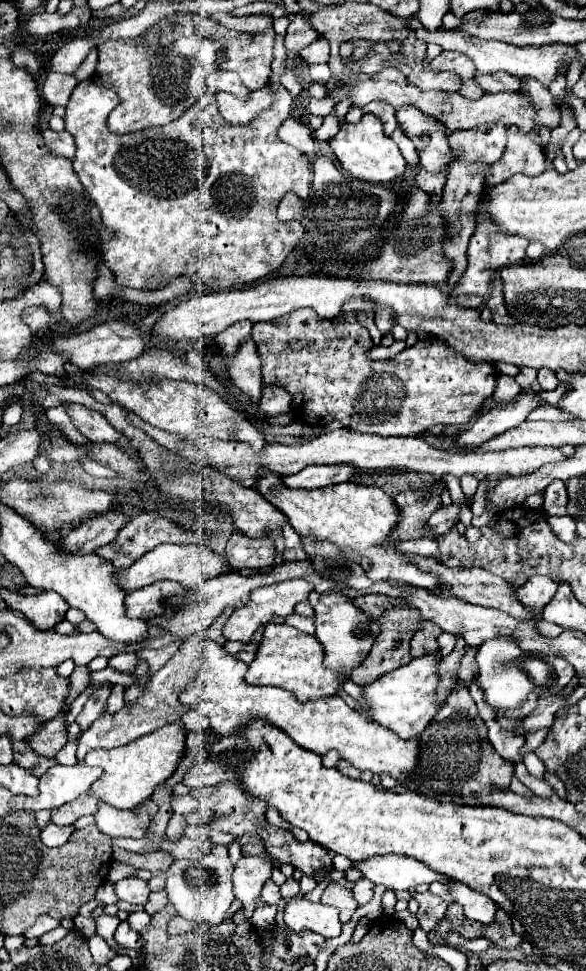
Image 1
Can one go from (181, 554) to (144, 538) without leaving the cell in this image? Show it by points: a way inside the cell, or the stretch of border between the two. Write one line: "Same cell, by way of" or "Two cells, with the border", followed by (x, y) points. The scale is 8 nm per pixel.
Two cells, with the border (113, 568), (129, 567), (134, 561), (140, 559), (142, 555), (149, 553), (161, 544), (190, 544)

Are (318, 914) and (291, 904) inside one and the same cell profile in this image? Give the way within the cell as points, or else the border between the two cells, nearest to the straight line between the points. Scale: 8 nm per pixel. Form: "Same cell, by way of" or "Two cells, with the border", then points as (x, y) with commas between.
Same cell, by way of (305, 911)

